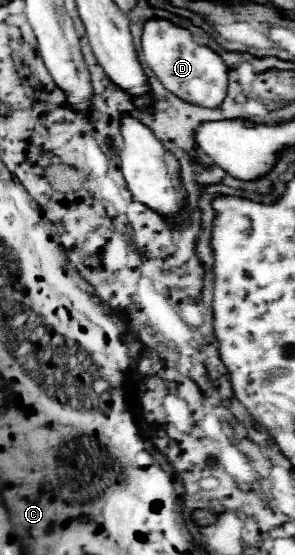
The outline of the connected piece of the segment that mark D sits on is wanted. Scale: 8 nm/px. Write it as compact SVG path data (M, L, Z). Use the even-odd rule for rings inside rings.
M148 19L142 29L142 53L160 83L176 97L208 109L214 109L224 101L228 87L226 63L216 51L196 43L188 29L178 27L168 19Z

